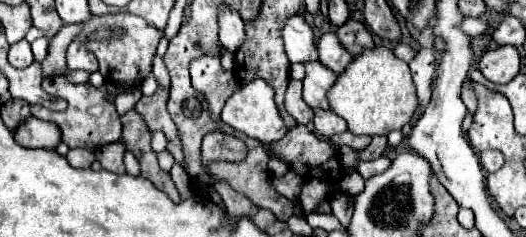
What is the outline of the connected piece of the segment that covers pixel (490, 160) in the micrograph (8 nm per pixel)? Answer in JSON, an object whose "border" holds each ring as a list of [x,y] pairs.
{"border":[[[483,151],[481,155],[479,155],[479,159],[481,159],[481,167],[487,171],[487,173],[493,173],[493,171],[497,171],[497,169],[501,169],[501,165],[503,165],[503,157],[501,157],[501,151]]]}

